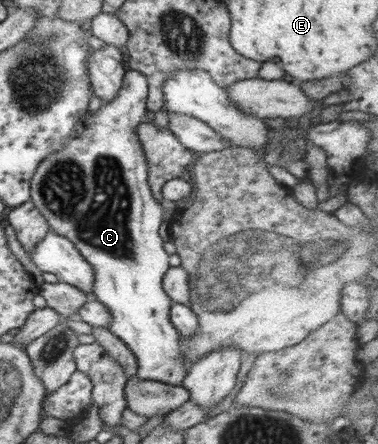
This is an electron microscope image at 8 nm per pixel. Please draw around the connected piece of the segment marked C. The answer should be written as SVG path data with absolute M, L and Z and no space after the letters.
M130 68L123 77L117 96L104 103L96 112L86 111L82 121L74 128L72 139L38 165L30 187L30 202L46 219L51 231L72 241L82 257L94 268L96 279L91 298L109 309L109 330L137 357L135 377L180 386L192 363L183 356L181 335L169 318L173 301L163 289L164 275L170 269L169 255L163 248L164 242L158 232L166 217L165 204L154 199L149 189L148 165L137 137L137 127L149 115L148 92L147 77Z

